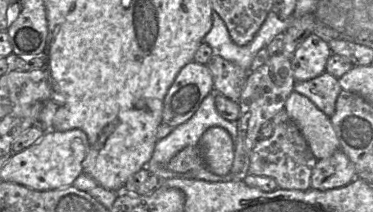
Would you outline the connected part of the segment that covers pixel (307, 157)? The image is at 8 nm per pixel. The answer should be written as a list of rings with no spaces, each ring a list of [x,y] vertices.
[[[285,108],[271,120],[273,134],[258,140],[250,155],[249,173],[273,178],[281,189],[307,190],[310,188],[312,171],[317,159],[313,155],[304,136],[288,116]]]

